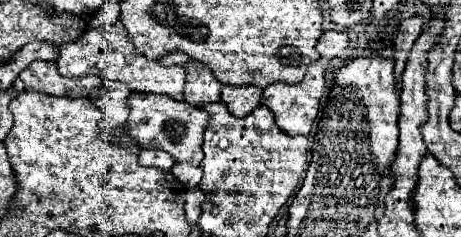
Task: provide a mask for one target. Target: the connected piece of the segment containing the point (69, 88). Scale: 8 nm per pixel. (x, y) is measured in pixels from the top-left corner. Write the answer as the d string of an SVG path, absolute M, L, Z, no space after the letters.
M36 60L22 74L20 80L26 88L48 92L54 96L68 98L88 98L94 88L102 86L100 76L84 76L84 78L64 78L56 70L56 62Z

